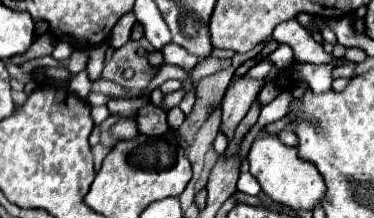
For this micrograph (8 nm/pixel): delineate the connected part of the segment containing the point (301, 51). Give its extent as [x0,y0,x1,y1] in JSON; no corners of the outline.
[272,18,346,66]

